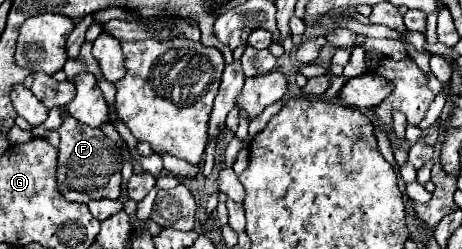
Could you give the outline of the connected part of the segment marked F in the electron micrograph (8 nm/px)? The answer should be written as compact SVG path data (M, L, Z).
M66 116L60 132L60 150L58 150L58 190L64 194L70 202L84 202L110 198L120 198L120 168L122 168L122 156L118 146L104 136L100 128L90 128L82 122L78 122L72 116Z

